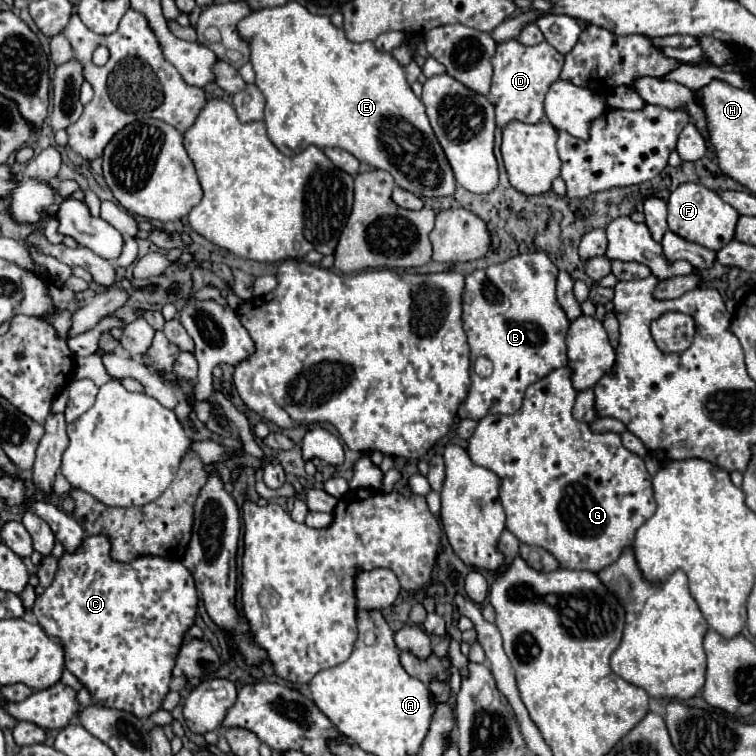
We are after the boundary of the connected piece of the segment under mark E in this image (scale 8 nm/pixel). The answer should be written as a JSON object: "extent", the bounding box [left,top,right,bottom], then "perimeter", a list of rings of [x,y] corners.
{"extent":[238,1,454,197],"perimeter":[[[298,1],[252,11],[238,23],[238,33],[250,47],[256,87],[266,97],[266,131],[280,153],[296,155],[308,145],[320,149],[338,147],[370,167],[388,171],[396,185],[418,197],[446,197],[454,193],[452,167],[434,137],[424,105],[412,93],[404,67],[398,65],[390,53],[380,53],[372,41],[348,41],[344,31],[330,23],[330,17],[314,15]]]}

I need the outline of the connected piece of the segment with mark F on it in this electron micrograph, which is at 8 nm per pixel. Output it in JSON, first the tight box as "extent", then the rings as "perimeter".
{"extent":[668,183,740,251],"perimeter":[[[698,183],[680,185],[668,199],[668,227],[670,227],[670,231],[680,235],[686,241],[698,243],[712,251],[722,249],[722,245],[730,243],[734,239],[738,217],[740,217],[738,211],[732,205],[724,203],[716,191],[710,191]]]}

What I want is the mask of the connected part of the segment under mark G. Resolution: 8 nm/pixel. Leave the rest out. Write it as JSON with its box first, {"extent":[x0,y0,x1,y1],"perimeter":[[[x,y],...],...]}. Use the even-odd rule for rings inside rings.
{"extent":[468,367,656,573],"perimeter":[[[560,367],[560,369],[554,369],[552,373],[548,373],[544,379],[536,381],[534,385],[530,385],[526,389],[524,403],[516,413],[512,413],[512,415],[486,415],[484,419],[480,419],[476,431],[468,439],[468,455],[476,465],[486,467],[486,469],[494,471],[500,477],[500,501],[502,501],[504,511],[506,511],[506,527],[520,539],[520,543],[538,545],[538,547],[546,549],[550,555],[554,555],[558,559],[562,569],[582,569],[582,571],[598,573],[598,571],[606,569],[608,565],[612,565],[624,553],[624,549],[634,543],[634,535],[640,529],[640,525],[654,515],[656,501],[654,501],[654,495],[652,495],[652,479],[650,479],[650,475],[648,475],[648,471],[644,467],[644,461],[638,455],[630,453],[622,445],[620,435],[612,433],[612,431],[594,433],[588,423],[576,421],[572,417],[572,407],[574,407],[578,391],[572,387],[570,373],[572,373],[570,367]]]}

